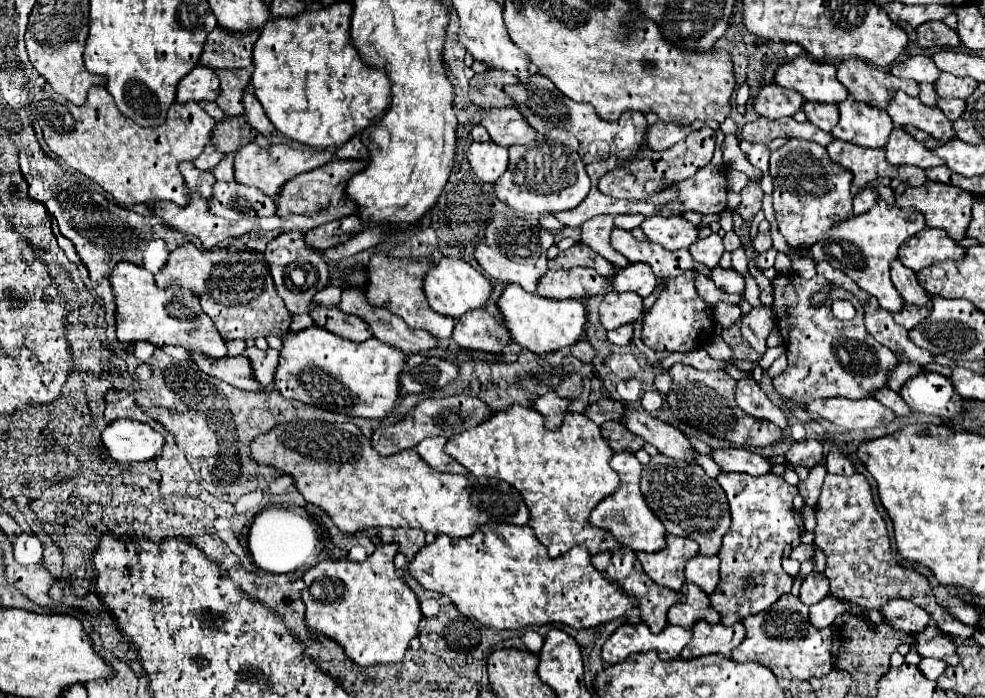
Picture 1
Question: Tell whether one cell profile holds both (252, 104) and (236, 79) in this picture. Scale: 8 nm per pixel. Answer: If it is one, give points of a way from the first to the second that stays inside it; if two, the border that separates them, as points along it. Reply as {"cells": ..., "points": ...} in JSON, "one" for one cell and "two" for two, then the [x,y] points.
{"cells":"two","points":[[244,115],[244,94],[250,86]]}

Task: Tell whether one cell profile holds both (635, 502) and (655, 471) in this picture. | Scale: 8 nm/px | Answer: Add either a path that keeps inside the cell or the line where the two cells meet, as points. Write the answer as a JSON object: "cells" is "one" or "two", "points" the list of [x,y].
{"cells":"two","points":[[643,466],[641,491],[643,491],[644,496],[647,498],[648,506],[652,507],[652,512],[664,523],[669,534]]}

